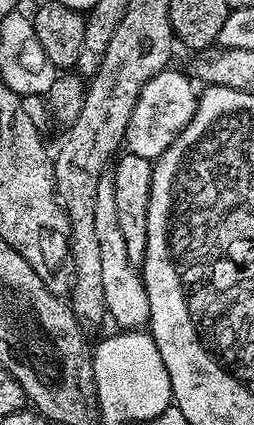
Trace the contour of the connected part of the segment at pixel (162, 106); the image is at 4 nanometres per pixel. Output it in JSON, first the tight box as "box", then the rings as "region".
{"box":[124,67,199,161],"region":[[[167,67],[142,85],[141,93],[129,117],[124,142],[127,152],[155,161],[191,121],[198,106],[199,94],[193,80],[183,71]]]}

